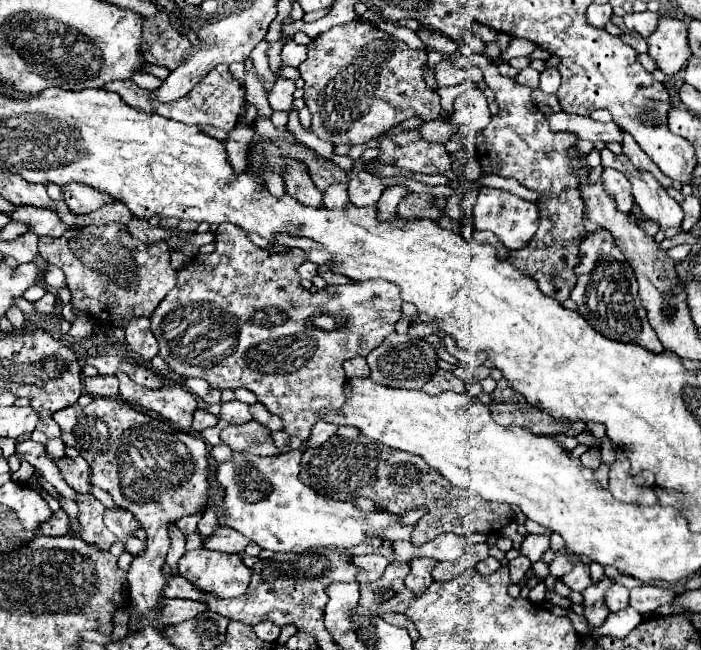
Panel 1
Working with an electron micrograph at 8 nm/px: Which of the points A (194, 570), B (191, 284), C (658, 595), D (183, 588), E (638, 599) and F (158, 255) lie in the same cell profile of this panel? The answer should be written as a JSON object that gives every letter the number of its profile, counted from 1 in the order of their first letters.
{"A":1,"B":2,"C":3,"D":4,"E":3,"F":5}

